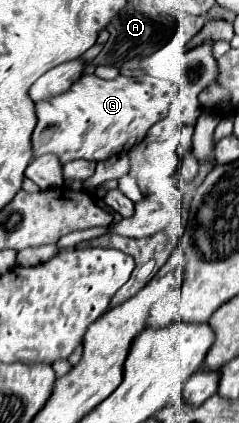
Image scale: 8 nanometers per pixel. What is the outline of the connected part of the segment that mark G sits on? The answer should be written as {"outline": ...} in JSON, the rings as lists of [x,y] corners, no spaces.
{"outline":[[[82,75],[72,87],[70,91],[64,91],[60,95],[54,95],[50,99],[38,101],[36,103],[36,117],[38,117],[38,125],[34,129],[32,135],[32,145],[34,145],[34,157],[44,155],[44,153],[54,153],[58,155],[58,159],[62,163],[74,161],[74,159],[88,159],[88,161],[102,161],[108,159],[116,153],[128,151],[130,147],[134,147],[136,143],[140,143],[148,129],[164,119],[168,115],[168,105],[172,101],[172,97],[176,95],[176,85],[174,83],[164,83],[158,81],[154,77],[142,75],[142,77],[124,77],[118,75],[116,79],[106,81],[104,79],[96,79],[92,81],[94,75]]]}

